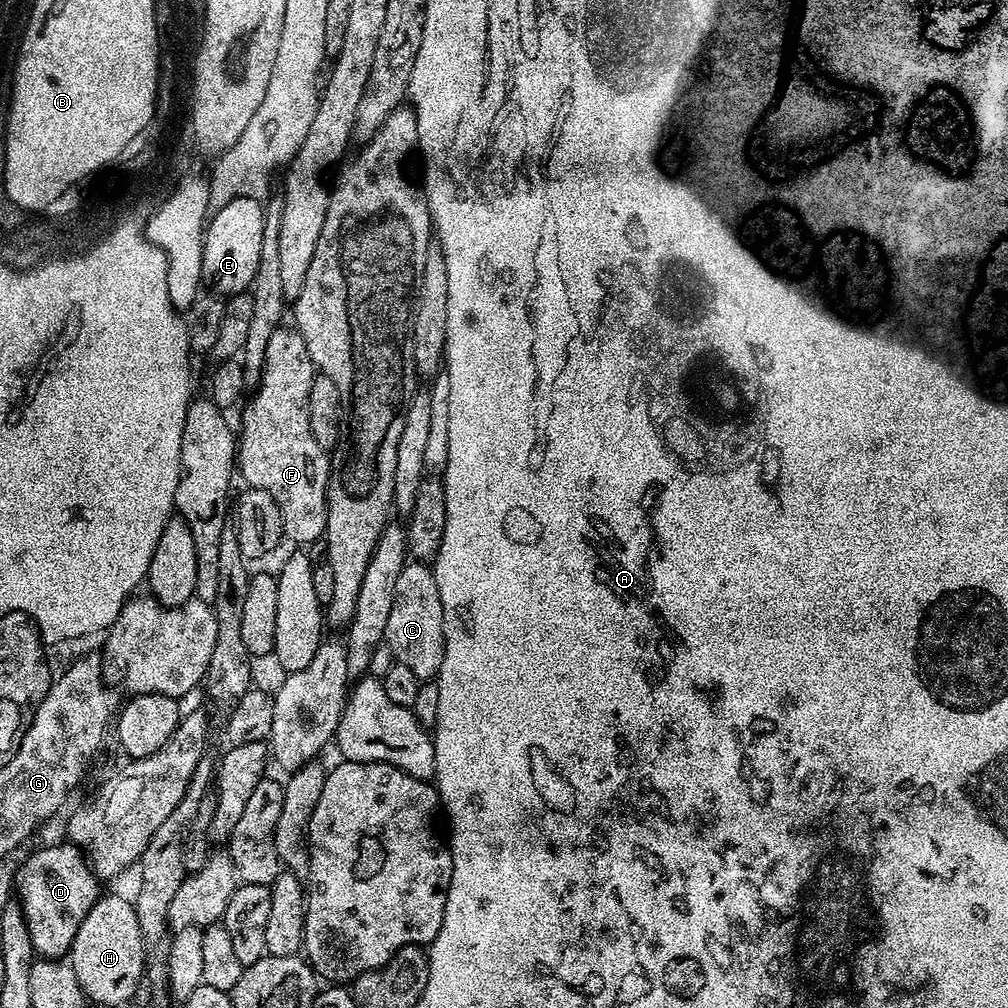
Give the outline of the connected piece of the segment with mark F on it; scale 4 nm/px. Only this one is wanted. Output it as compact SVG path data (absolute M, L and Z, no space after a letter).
M277 328L270 338L264 374L255 389L256 401L245 410L240 428L238 424L238 476L245 480L248 488L266 490L266 494L270 494L270 498L278 502L284 519L284 534L289 541L292 539L296 546L308 546L304 544L319 541L326 530L330 456L325 449L318 446L318 442L314 442L314 434L310 430L310 386L318 369L299 332L288 328Z

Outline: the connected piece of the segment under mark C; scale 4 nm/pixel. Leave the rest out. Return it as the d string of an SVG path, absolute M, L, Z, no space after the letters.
M405 563L402 574L398 574L384 638L390 644L395 663L410 666L421 682L431 681L439 672L444 657L444 611L435 571L427 563Z

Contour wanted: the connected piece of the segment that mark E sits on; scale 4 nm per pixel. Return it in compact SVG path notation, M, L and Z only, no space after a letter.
M239 196L234 198L230 202L219 205L211 213L210 219L206 224L206 231L204 234L204 249L202 250L202 280L205 285L208 284L213 293L221 298L227 298L229 296L236 296L239 292L248 292L254 282L254 274L258 274L258 258L262 255L262 222L264 221L264 204L254 198L246 198L245 196Z

